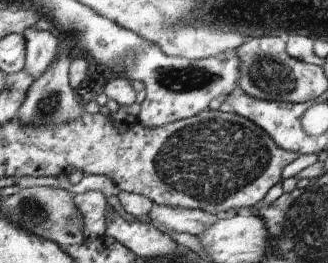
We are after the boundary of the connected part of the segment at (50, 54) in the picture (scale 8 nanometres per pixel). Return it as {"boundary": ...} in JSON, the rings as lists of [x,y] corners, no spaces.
{"boundary":[[[28,28],[24,35],[28,44],[25,67],[38,79],[57,58],[61,41],[50,31],[35,28]]]}

